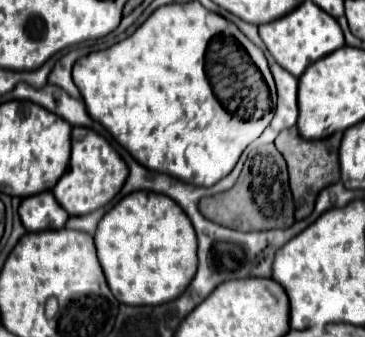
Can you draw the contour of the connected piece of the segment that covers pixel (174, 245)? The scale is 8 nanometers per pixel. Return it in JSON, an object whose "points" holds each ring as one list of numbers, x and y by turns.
{"points":[[133,192,115,204,97,226,95,246,107,284,121,304,171,302,185,292,197,270,197,238,187,214,155,192]]}

